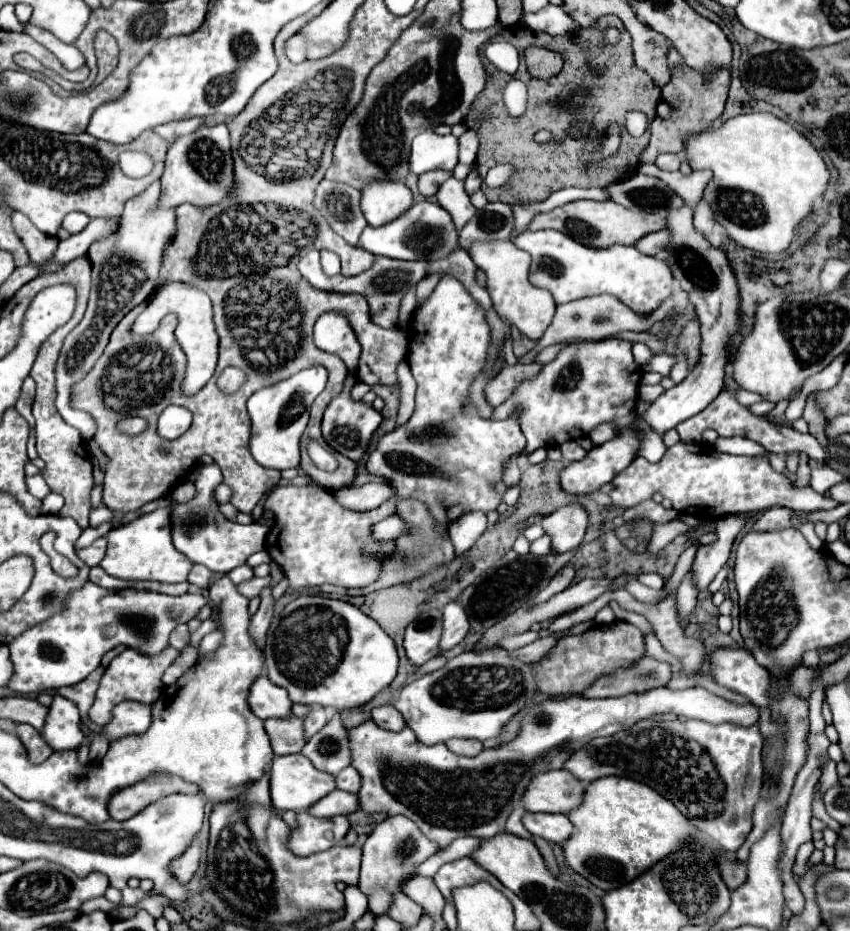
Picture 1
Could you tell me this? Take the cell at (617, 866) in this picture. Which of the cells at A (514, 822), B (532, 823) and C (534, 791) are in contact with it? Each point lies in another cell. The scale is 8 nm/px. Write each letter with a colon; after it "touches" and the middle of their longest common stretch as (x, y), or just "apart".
A: apart
B: touches (570, 833)
C: touches (580, 800)

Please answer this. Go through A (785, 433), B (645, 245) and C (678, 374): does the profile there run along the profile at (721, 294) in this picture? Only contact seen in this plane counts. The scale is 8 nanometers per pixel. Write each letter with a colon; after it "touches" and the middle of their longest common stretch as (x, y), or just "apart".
A: touches (710, 401)
B: touches (669, 237)
C: touches (684, 377)

